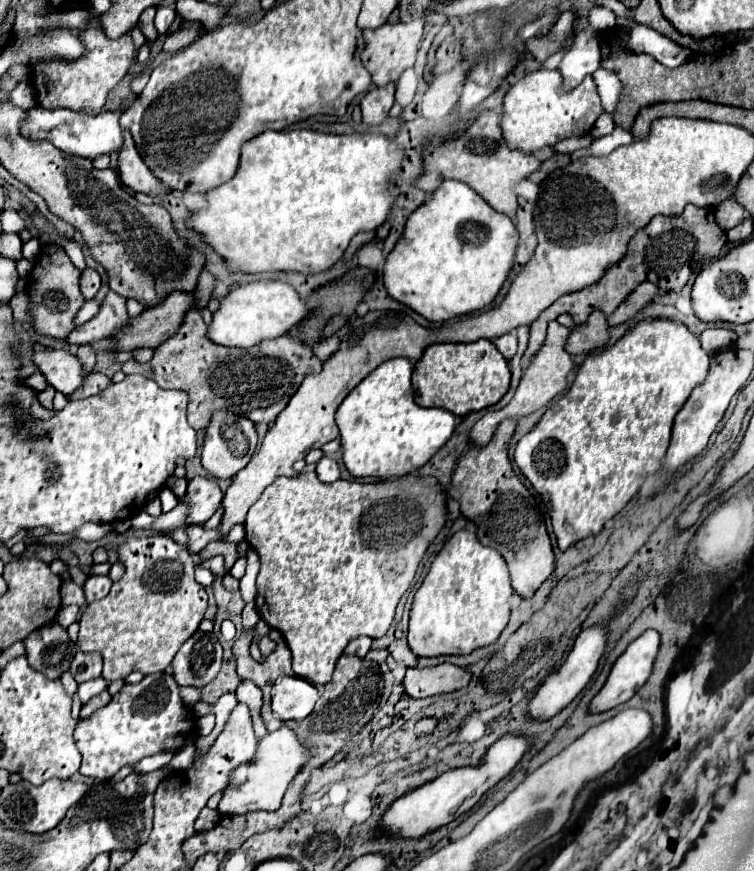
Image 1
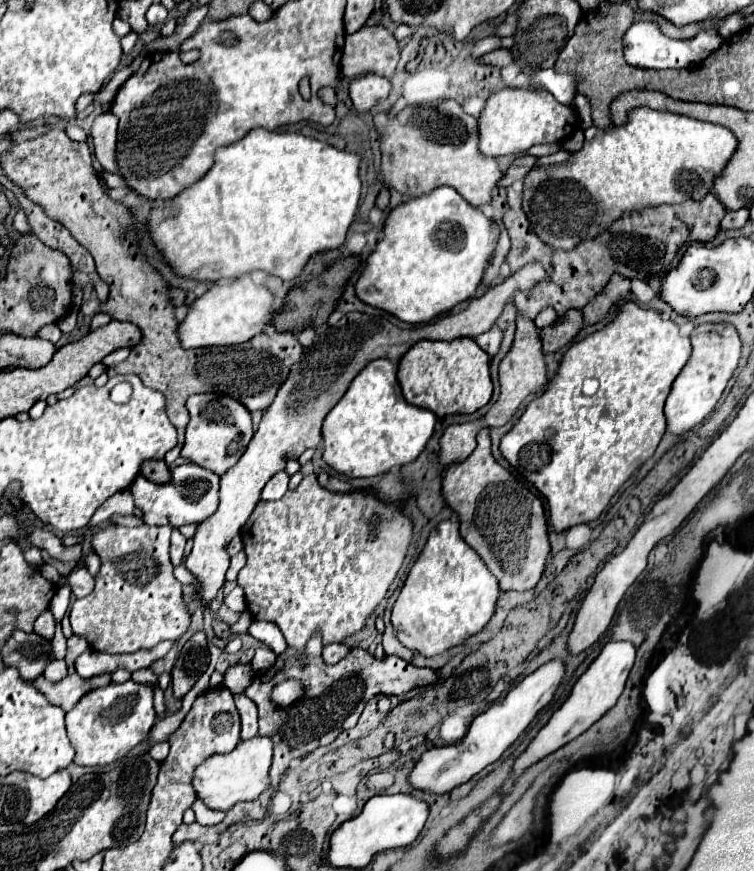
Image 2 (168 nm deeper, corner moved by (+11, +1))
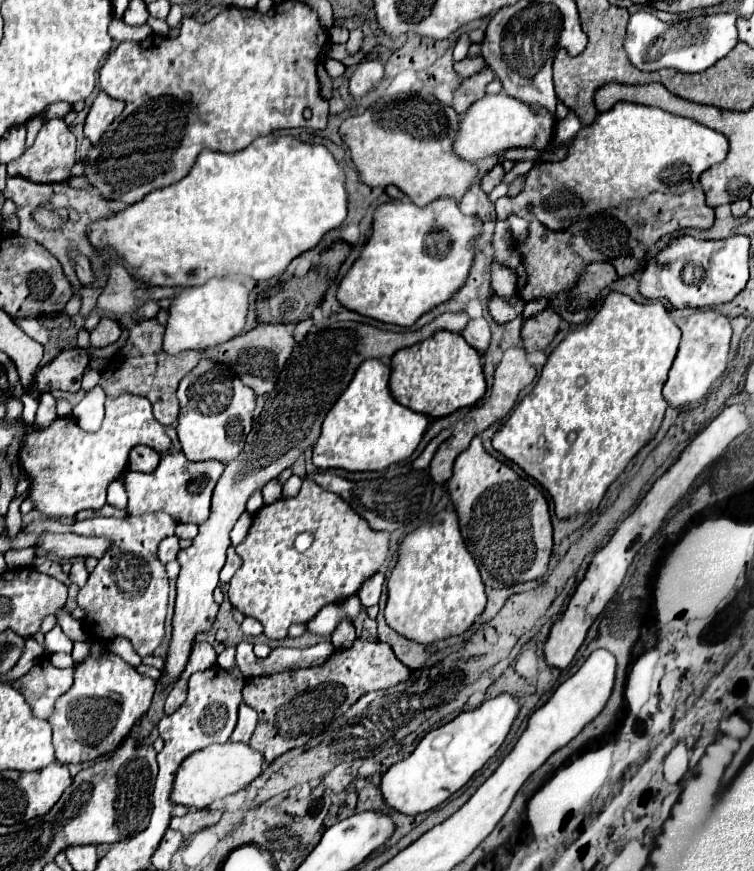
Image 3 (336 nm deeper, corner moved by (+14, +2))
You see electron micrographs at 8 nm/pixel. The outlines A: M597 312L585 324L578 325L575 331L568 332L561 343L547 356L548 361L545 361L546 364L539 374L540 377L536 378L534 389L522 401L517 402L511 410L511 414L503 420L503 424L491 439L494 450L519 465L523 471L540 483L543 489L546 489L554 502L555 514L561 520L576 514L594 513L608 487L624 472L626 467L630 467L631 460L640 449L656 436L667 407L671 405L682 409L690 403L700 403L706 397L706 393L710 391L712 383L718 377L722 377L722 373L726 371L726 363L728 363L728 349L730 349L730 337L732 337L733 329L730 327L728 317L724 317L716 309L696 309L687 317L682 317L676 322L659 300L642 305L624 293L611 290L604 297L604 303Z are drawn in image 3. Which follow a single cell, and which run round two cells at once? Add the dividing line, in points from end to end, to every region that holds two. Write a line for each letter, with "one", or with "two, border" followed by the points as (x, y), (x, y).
A: two, border (677, 322), (680, 331), (678, 347), (662, 385), (662, 394), (669, 404)

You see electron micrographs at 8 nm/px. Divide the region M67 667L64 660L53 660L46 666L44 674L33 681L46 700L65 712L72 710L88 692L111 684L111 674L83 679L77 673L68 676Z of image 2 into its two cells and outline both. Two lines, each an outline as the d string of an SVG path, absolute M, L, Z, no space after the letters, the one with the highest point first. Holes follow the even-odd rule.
M53 660L44 670L46 682L56 683L64 680L68 676L67 664L64 660Z
M75 673L56 683L46 682L44 676L41 675L33 681L33 684L41 690L46 700L63 708L63 711L69 712L88 692L96 688L109 686L111 684L111 674L105 673L83 679Z

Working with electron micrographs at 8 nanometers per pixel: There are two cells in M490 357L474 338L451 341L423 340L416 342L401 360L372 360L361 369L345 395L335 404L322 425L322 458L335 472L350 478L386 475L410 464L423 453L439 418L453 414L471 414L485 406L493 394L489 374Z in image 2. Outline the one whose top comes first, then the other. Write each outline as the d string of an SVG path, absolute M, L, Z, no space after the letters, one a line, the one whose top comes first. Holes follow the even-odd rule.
M474 338L423 340L416 342L397 362L397 379L408 404L431 410L438 418L450 414L471 414L483 408L492 398L489 361L487 352L476 344Z
M387 358L372 360L355 376L345 395L327 414L322 425L320 449L324 462L335 472L350 478L386 475L393 472L394 469L391 469L393 466L396 466L395 469L399 469L403 465L417 460L417 457L423 453L427 442L434 434L435 424L439 421L439 418L431 413L431 410L413 406L413 404L408 404L407 400L404 400L397 374L398 365L396 361Z

